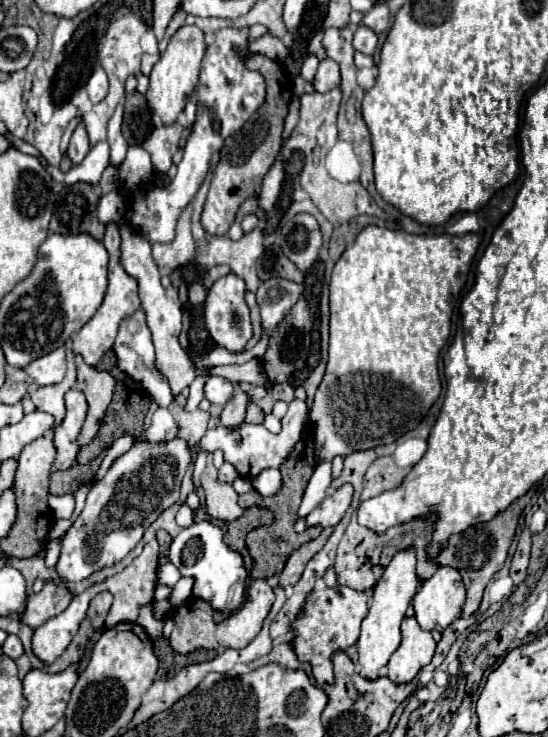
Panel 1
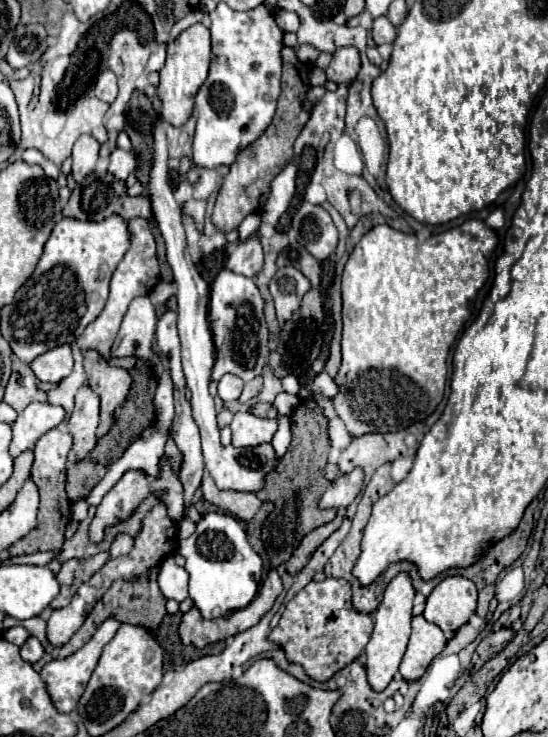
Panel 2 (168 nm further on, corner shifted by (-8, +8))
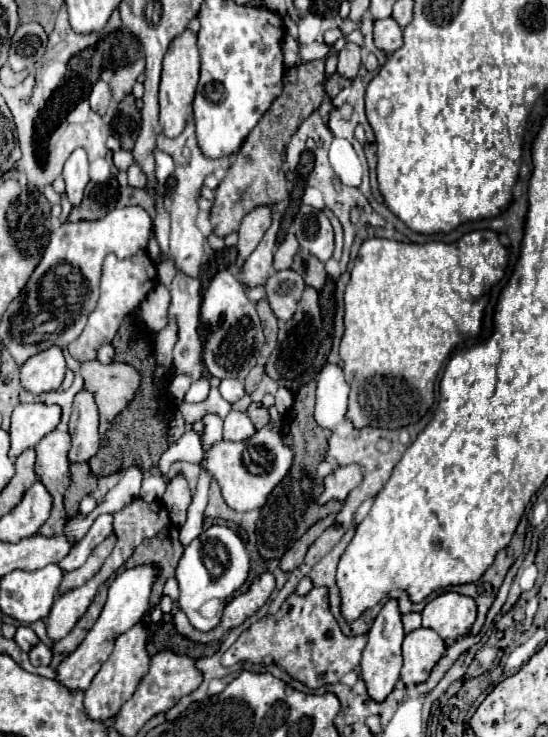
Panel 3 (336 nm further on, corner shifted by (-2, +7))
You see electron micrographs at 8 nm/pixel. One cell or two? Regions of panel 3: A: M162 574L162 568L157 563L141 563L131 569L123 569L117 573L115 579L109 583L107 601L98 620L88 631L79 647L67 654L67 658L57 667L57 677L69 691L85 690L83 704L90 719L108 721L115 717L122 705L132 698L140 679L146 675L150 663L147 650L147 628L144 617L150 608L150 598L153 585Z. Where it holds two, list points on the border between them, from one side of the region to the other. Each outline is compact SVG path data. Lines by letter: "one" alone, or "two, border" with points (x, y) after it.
A: two, border (143, 621), (136, 622), (115, 640), (111, 653), (91, 679), (87, 690)

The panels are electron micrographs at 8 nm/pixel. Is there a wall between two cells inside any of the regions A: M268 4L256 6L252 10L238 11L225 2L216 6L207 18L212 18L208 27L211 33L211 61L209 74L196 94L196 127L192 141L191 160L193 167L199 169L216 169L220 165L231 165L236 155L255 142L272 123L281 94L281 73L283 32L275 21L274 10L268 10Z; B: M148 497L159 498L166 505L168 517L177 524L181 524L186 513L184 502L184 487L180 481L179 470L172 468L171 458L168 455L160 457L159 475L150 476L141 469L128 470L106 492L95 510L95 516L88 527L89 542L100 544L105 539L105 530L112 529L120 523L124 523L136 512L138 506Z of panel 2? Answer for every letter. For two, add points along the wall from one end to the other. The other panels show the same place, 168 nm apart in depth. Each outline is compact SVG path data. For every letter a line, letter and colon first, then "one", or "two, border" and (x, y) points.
A: one
B: one

